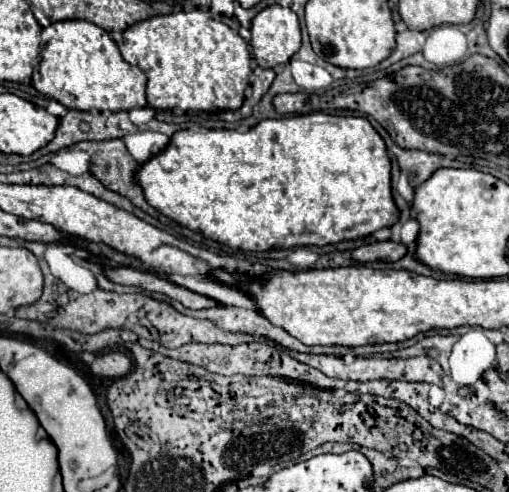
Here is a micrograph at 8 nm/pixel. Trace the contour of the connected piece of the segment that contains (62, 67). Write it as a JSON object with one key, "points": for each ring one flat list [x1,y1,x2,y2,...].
{"points":[[57,21,43,29,41,61,33,71,33,87,67,109,131,111,135,107,147,107,145,85,145,73,129,65,107,31,91,21]]}

